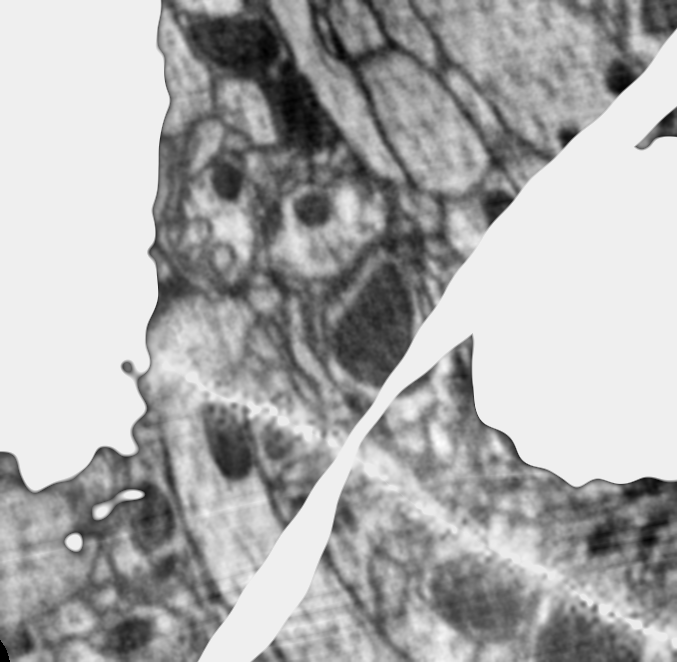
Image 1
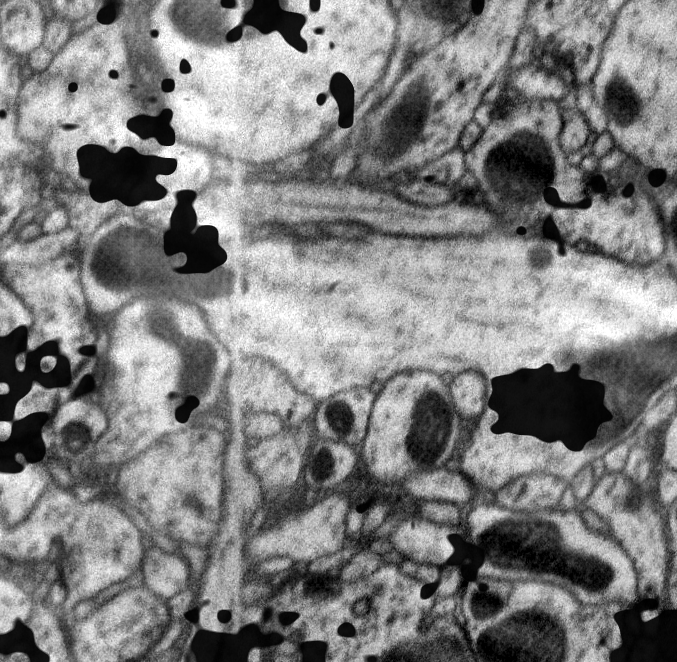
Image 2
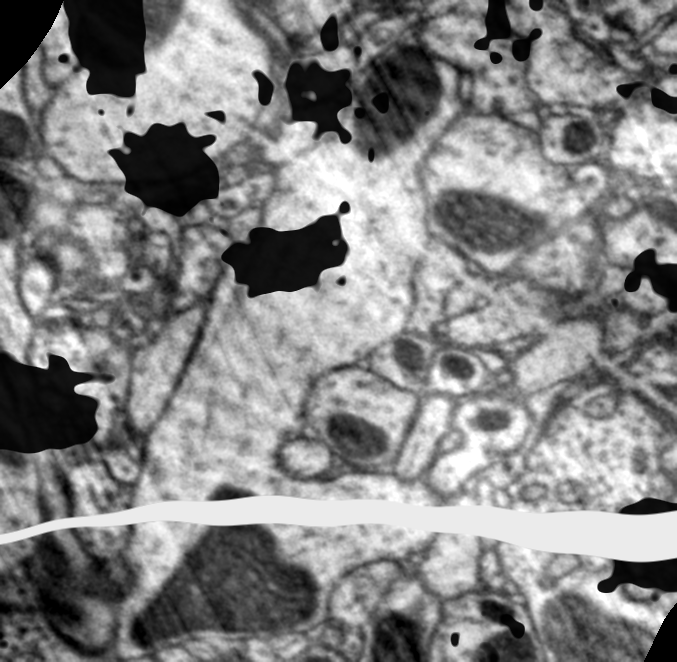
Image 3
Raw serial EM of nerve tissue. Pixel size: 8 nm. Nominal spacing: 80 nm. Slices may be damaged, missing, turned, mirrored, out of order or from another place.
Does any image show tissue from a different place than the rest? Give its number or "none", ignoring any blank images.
1

